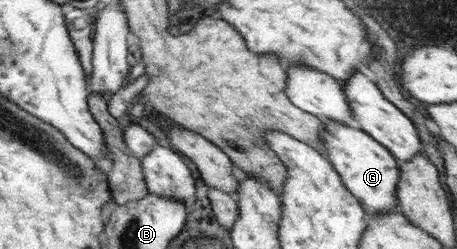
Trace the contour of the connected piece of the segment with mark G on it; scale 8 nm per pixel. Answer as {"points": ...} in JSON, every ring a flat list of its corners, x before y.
{"points":[[326,121,325,131,321,131,321,140,326,149,326,158,340,175,346,189,360,201,367,213,390,215,400,213,398,209,397,183,400,170,398,160,360,128,356,129,343,123]]}

